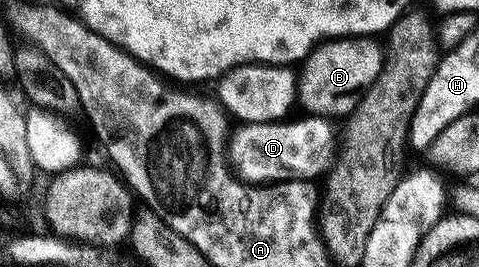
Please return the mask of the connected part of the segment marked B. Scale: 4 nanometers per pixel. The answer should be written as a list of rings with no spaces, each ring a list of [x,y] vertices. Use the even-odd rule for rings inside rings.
[[[352,36],[350,38],[332,38],[324,40],[303,59],[298,67],[297,76],[299,79],[299,92],[297,102],[300,107],[304,106],[308,115],[322,114],[334,116],[333,114],[350,115],[351,111],[361,100],[364,92],[377,80],[377,76],[383,67],[385,57],[385,46],[375,36]]]

